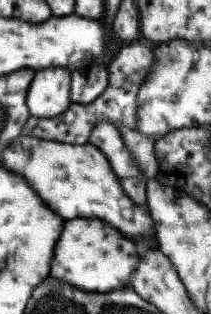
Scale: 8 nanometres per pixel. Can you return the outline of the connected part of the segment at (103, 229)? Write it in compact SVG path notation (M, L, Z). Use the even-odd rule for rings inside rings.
M75 219L67 221L65 235L61 237L61 247L57 247L51 277L65 279L86 293L105 294L131 288L130 279L140 262L140 253L129 237L125 237L105 221L99 219Z

